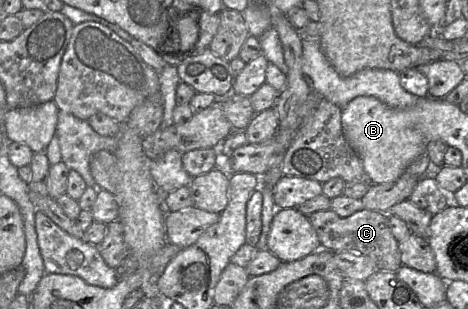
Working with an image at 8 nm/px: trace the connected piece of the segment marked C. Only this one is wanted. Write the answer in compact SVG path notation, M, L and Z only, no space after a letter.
M363 208L350 216L340 217L328 209L316 211L308 218L317 233L322 249L362 254L372 259L381 271L396 272L402 266L399 242L392 233L388 213Z

